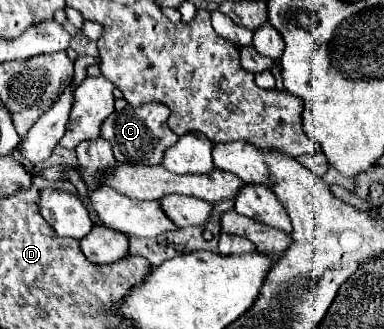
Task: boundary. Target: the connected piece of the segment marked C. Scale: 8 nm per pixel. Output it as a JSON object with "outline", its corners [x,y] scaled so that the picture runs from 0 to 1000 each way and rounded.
{"outline":[[[383,313],[362,325],[331,325],[320,337],[294,337],[263,380],[263,410],[289,435],[305,495],[341,502],[414,502],[424,489],[424,459],[461,435],[456,410],[435,380],[440,331],[419,313]]]}

